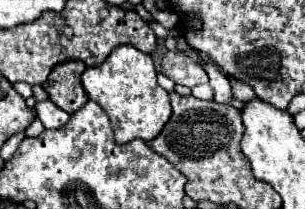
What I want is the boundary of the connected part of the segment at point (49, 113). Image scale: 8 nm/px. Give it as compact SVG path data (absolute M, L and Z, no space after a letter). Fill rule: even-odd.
M50 100L36 102L34 110L36 110L36 118L44 124L44 128L60 128L70 120L70 116L64 110L60 110L56 104L52 104Z

